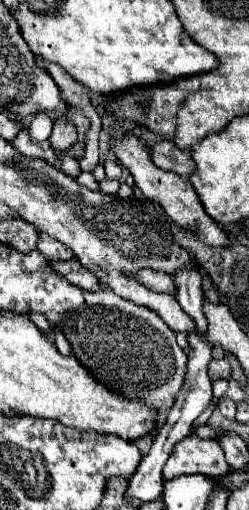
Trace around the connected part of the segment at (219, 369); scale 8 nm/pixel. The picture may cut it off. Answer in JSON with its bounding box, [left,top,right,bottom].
[209,358,231,380]

